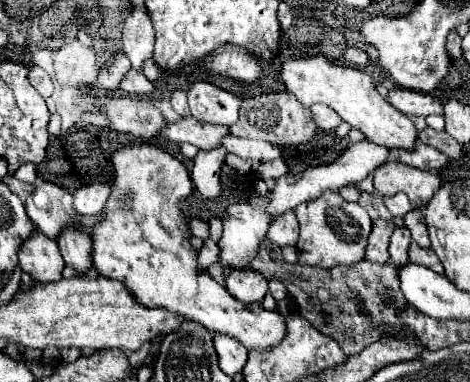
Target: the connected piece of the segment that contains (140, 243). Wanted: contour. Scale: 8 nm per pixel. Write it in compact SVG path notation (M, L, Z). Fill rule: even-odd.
M148 143L118 149L112 155L112 161L116 171L112 195L106 203L108 207L104 207L102 211L104 221L92 227L94 269L102 277L122 281L130 291L130 295L136 297L140 305L146 305L150 309L166 309L178 313L184 319L200 321L204 327L208 327L214 333L224 333L238 339L246 349L266 351L276 347L286 335L286 319L282 315L276 315L276 311L266 311L260 303L240 303L222 285L218 285L206 271L198 267L196 249L188 243L190 231L186 217L178 209L178 201L192 193L192 181L184 163Z

